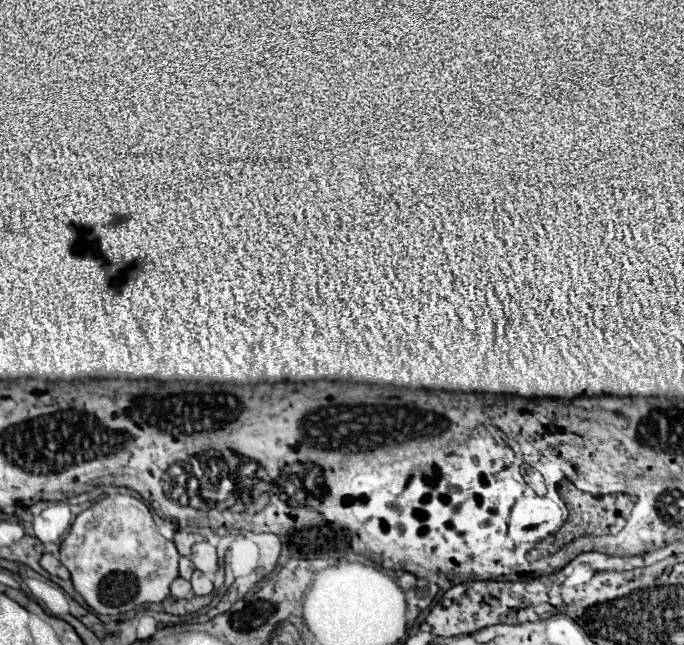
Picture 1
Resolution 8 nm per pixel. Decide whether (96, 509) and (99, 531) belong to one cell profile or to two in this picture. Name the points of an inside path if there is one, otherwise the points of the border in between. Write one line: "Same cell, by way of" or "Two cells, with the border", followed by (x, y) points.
Same cell, by way of (100, 520)

